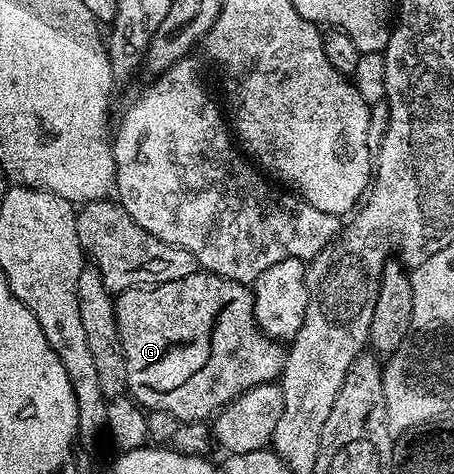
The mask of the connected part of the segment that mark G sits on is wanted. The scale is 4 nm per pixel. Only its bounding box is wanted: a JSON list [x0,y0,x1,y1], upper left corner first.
[114,271,286,423]

